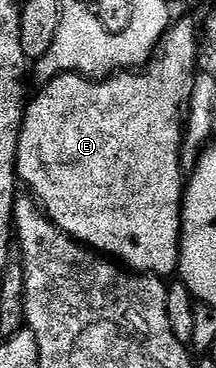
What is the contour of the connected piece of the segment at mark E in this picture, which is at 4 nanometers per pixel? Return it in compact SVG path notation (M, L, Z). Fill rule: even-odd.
M175 21L158 42L154 57L141 67L140 72L119 72L101 80L86 77L84 74L58 74L52 81L45 83L38 95L29 99L26 115L22 118L22 131L18 141L17 177L27 186L35 202L44 211L46 217L53 220L70 238L103 256L117 260L123 267L139 274L167 276L178 269L180 244L182 243L182 200L184 197L184 175L180 156L182 155L182 136L184 123L194 87L198 52L200 49L200 30L190 22Z

